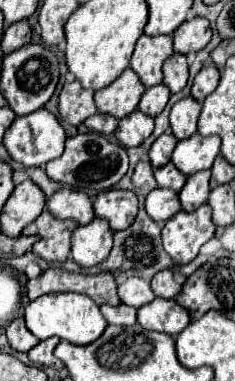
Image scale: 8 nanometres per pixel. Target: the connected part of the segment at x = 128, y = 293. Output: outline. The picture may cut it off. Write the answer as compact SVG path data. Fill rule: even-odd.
M128 278L122 286L118 286L118 296L122 304L128 304L132 308L140 308L156 298L150 284L142 278Z

